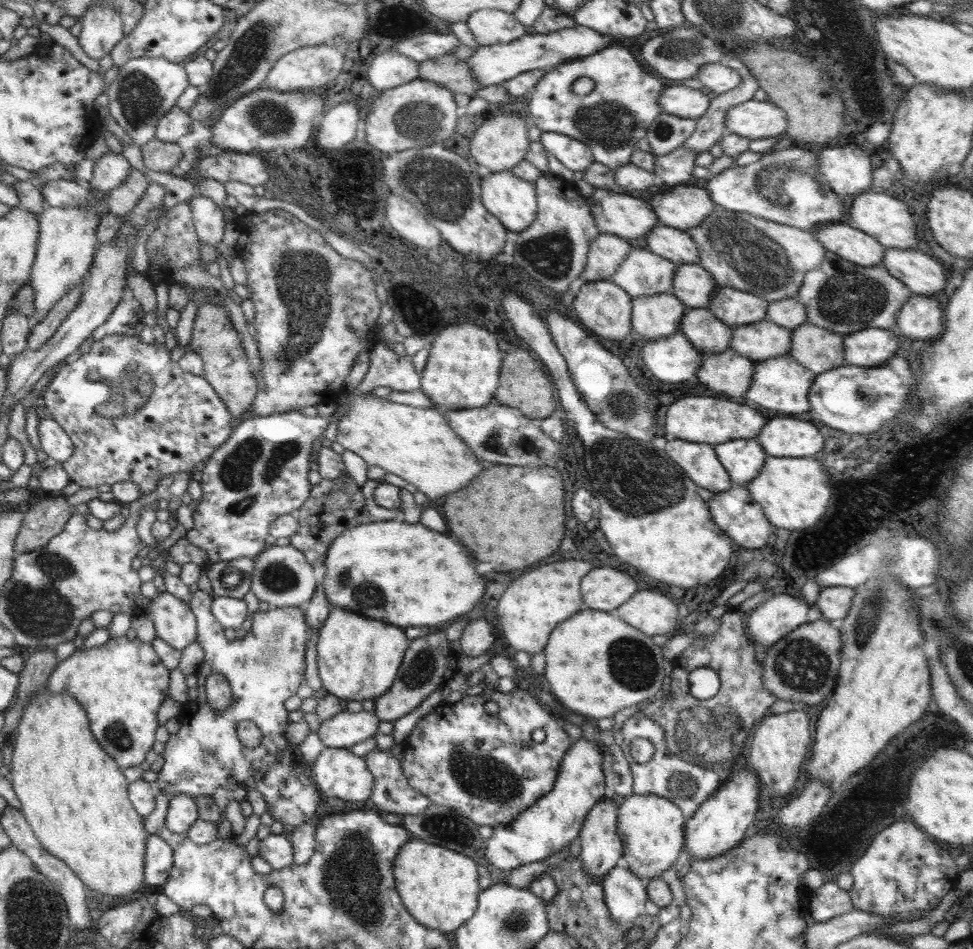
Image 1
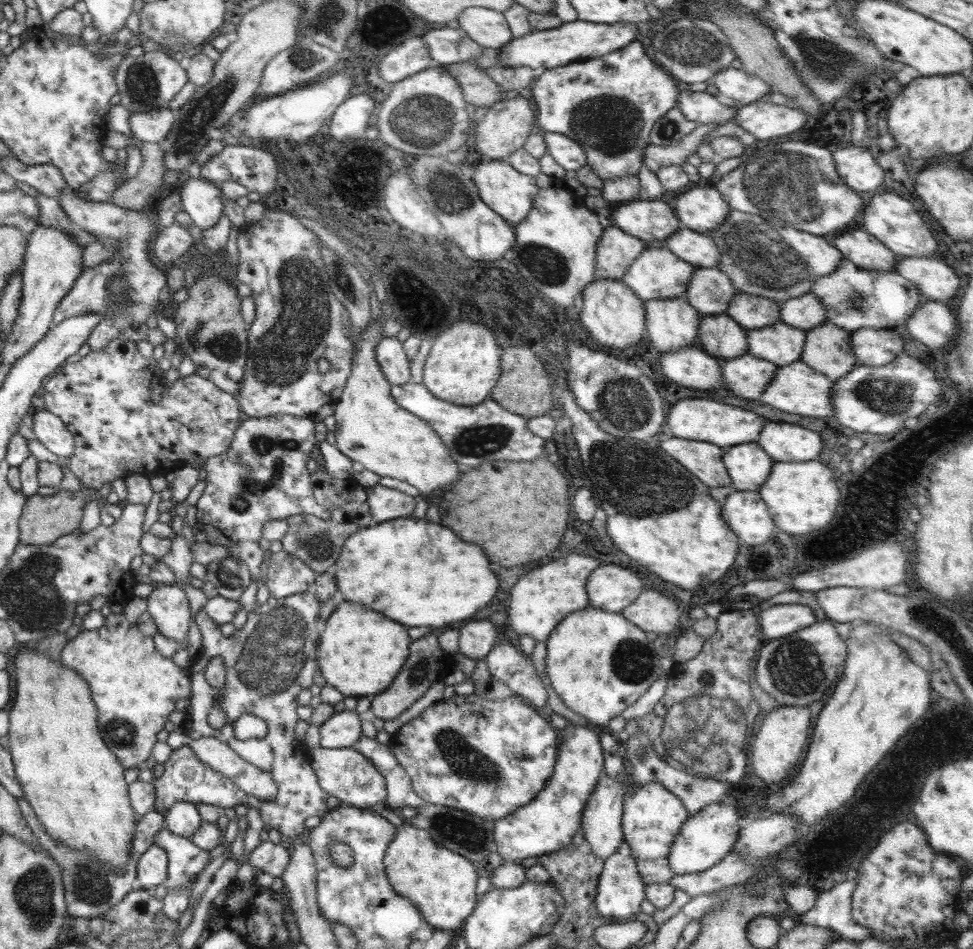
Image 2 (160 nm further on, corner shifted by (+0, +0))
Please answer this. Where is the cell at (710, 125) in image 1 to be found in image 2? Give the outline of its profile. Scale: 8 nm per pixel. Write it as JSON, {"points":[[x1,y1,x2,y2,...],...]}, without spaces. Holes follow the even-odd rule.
{"points":[[699,124,694,132,666,146,650,143,646,147,643,164,654,173,662,166,681,165,688,156,696,153,704,136,718,125,720,124]]}

